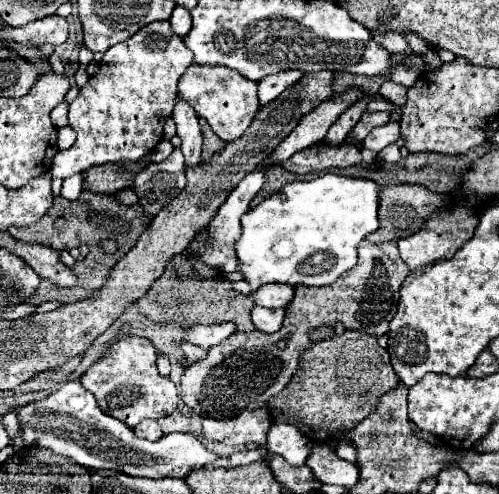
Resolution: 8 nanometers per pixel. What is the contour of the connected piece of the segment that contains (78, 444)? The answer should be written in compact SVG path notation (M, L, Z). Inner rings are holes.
M78 380L66 382L58 392L52 392L42 400L34 400L18 408L18 418L20 440L24 442L24 446L48 448L54 454L66 456L72 462L90 470L108 468L130 476L184 478L190 470L204 468L218 458L214 452L204 448L192 434L166 434L156 442L138 438L130 426L104 414L98 408L94 396L84 390Z

